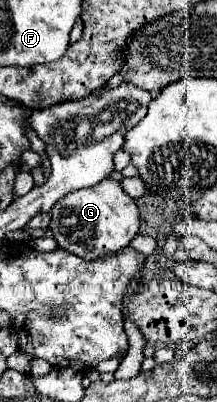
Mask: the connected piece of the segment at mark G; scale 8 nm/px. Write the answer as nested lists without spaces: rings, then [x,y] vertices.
[[[110,179],[94,185],[94,189],[82,189],[64,195],[60,203],[52,207],[50,215],[50,231],[52,237],[58,241],[58,247],[88,261],[108,253],[118,253],[134,239],[140,227],[140,215],[134,199],[124,193],[118,181]]]

